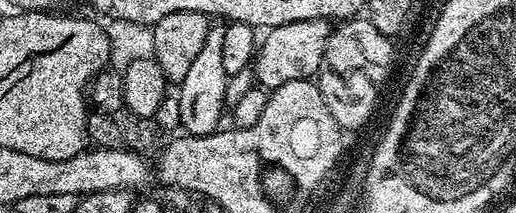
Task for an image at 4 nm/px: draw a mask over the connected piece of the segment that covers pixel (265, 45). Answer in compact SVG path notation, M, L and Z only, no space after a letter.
M301 20L276 26L261 37L252 60L257 83L267 90L284 86L284 82L311 79L323 67L326 59L326 40L332 31L331 21Z

